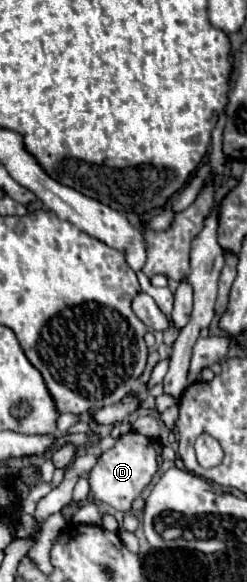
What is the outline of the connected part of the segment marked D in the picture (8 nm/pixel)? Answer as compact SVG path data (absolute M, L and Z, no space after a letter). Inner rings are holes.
M129 431L127 435L121 435L117 439L117 445L109 451L105 451L99 459L99 463L89 473L89 485L93 491L93 497L97 501L103 501L111 505L113 509L131 509L133 499L149 485L151 477L157 473L157 451L151 439L147 439L141 433Z

